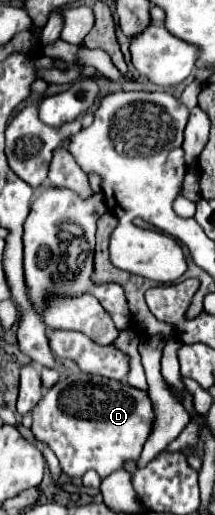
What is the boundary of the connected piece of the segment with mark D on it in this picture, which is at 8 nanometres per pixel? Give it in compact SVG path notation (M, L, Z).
M71 372L61 376L61 384L43 394L31 416L33 436L53 450L69 478L83 478L87 470L95 470L105 478L121 470L125 462L139 458L145 440L153 432L155 410L145 390L97 374Z

